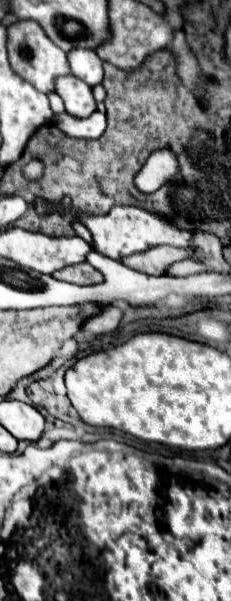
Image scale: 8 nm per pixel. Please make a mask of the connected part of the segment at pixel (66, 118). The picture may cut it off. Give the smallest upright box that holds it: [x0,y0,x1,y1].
[53,112,107,140]

